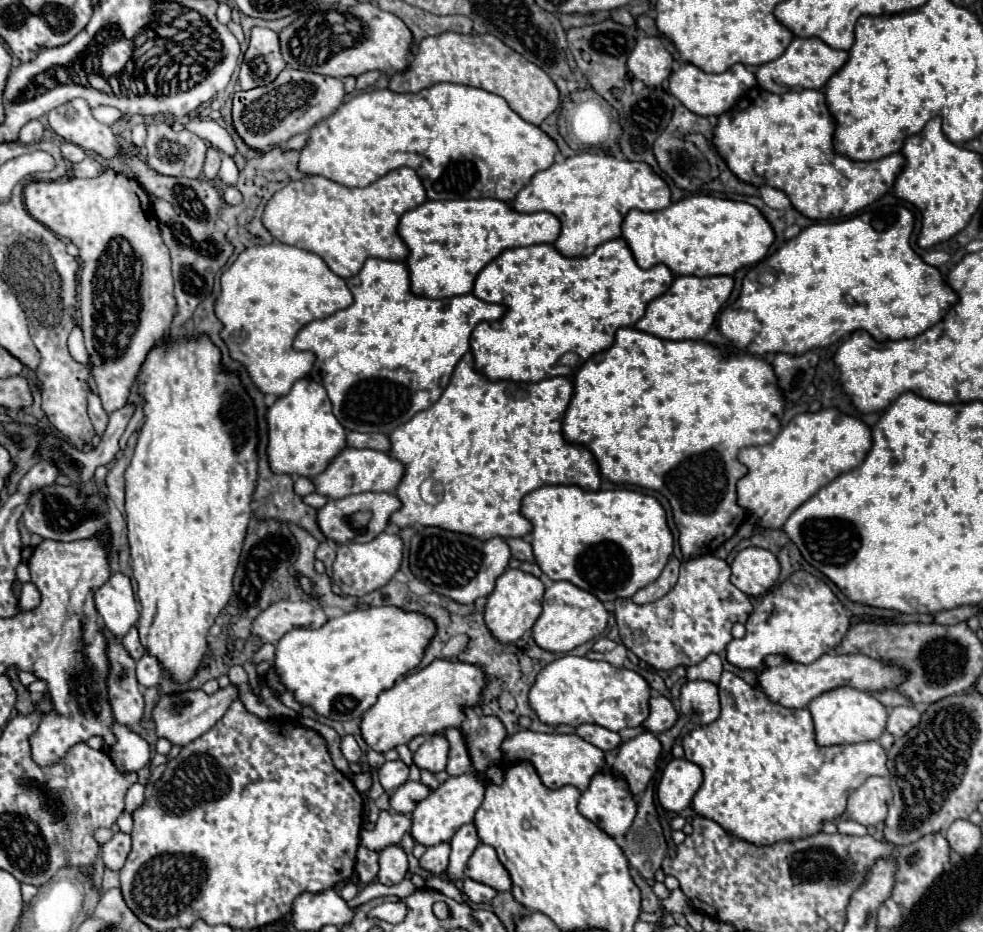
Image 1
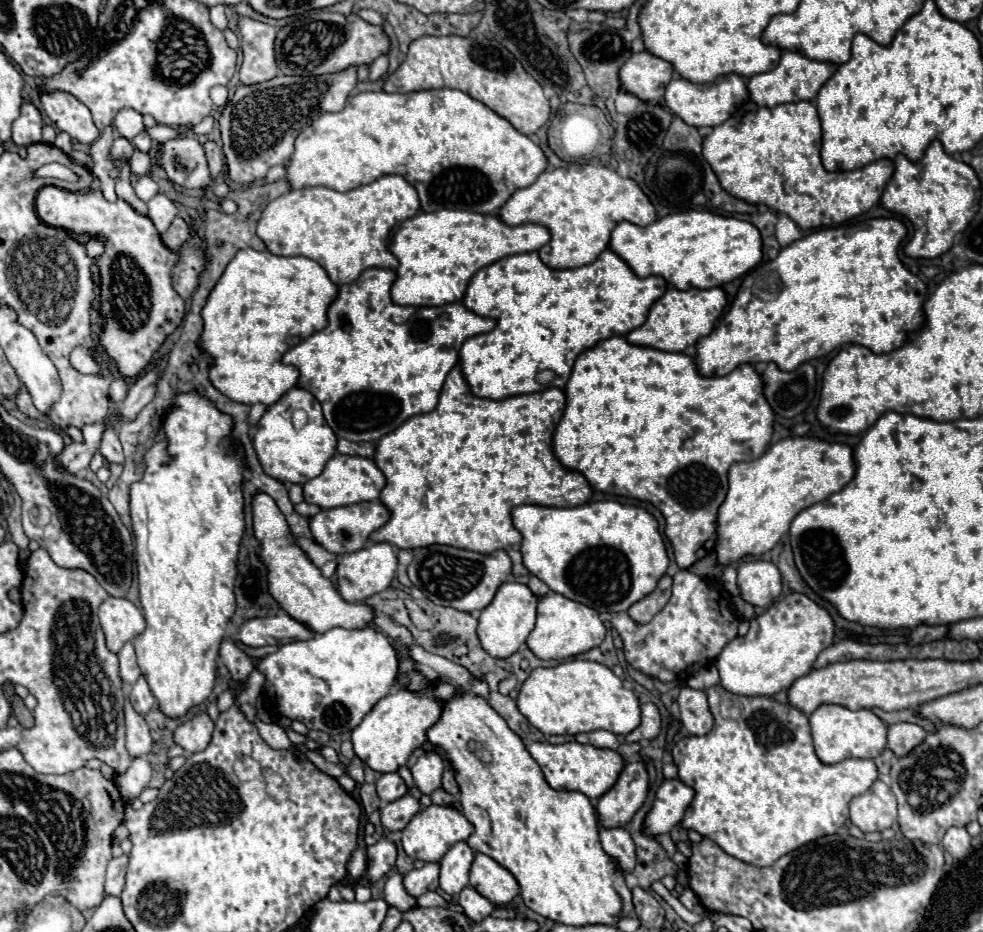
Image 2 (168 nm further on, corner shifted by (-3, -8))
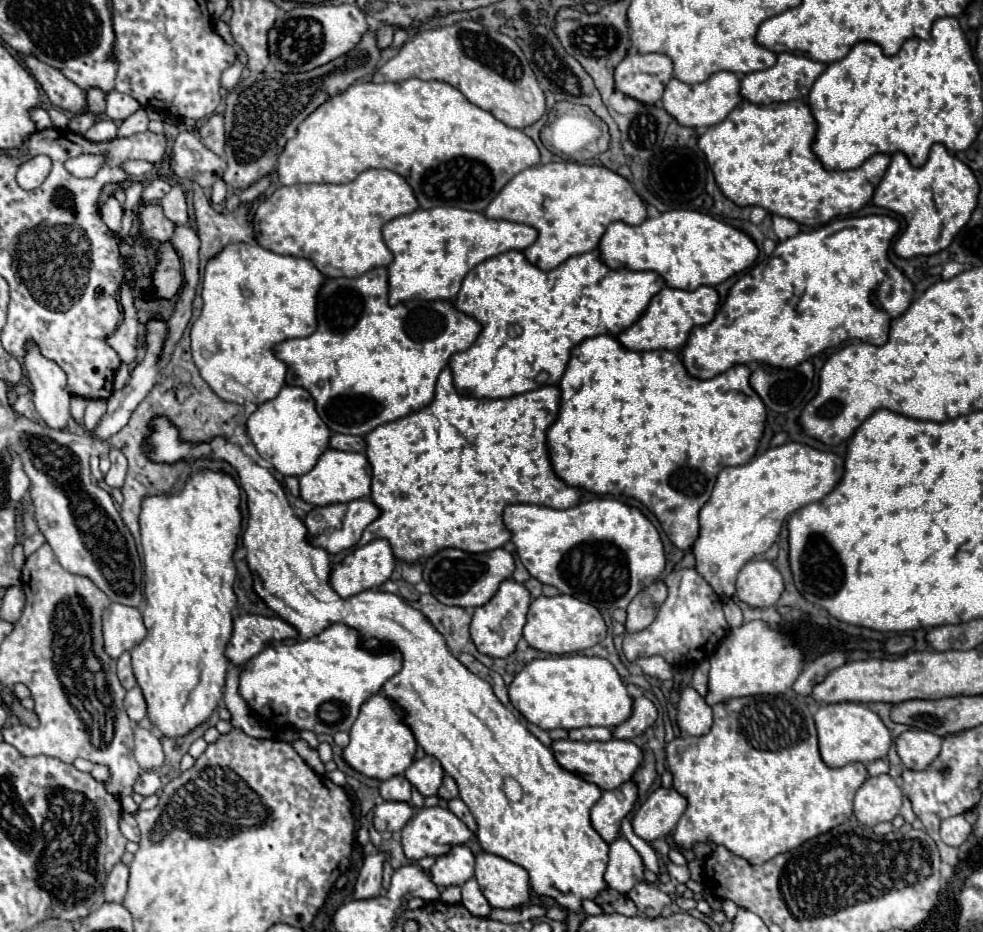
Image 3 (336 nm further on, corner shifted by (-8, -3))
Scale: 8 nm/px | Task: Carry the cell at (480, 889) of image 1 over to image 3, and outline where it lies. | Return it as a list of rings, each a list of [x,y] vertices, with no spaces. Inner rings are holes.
[[[475,878],[467,880],[463,886],[461,886],[461,892],[463,892],[463,906],[473,914],[473,916],[489,916],[491,914],[491,906],[489,902],[485,900],[479,884]]]

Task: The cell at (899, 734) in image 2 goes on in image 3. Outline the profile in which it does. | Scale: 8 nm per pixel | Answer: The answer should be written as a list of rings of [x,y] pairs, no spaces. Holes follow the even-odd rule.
[[[907,730],[897,738],[897,754],[905,768],[925,770],[939,756],[941,738],[931,732]]]

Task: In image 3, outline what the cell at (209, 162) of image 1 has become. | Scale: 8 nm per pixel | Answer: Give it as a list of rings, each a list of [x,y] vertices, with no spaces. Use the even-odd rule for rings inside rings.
[[[213,114],[205,120],[205,124],[199,126],[199,136],[201,142],[213,150],[215,154],[223,156],[223,146],[225,146],[225,130],[223,130],[223,116]]]

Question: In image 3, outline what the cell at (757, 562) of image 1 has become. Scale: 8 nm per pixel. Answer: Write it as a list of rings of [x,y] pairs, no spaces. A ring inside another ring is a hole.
[[[769,560],[747,562],[737,576],[737,598],[751,608],[771,608],[783,592],[783,578]]]

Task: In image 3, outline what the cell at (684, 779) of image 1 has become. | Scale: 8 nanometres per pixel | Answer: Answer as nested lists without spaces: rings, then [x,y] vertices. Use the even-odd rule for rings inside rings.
[[[659,788],[635,812],[631,820],[633,832],[645,842],[665,838],[673,832],[685,808],[687,800],[679,792],[673,788]]]

